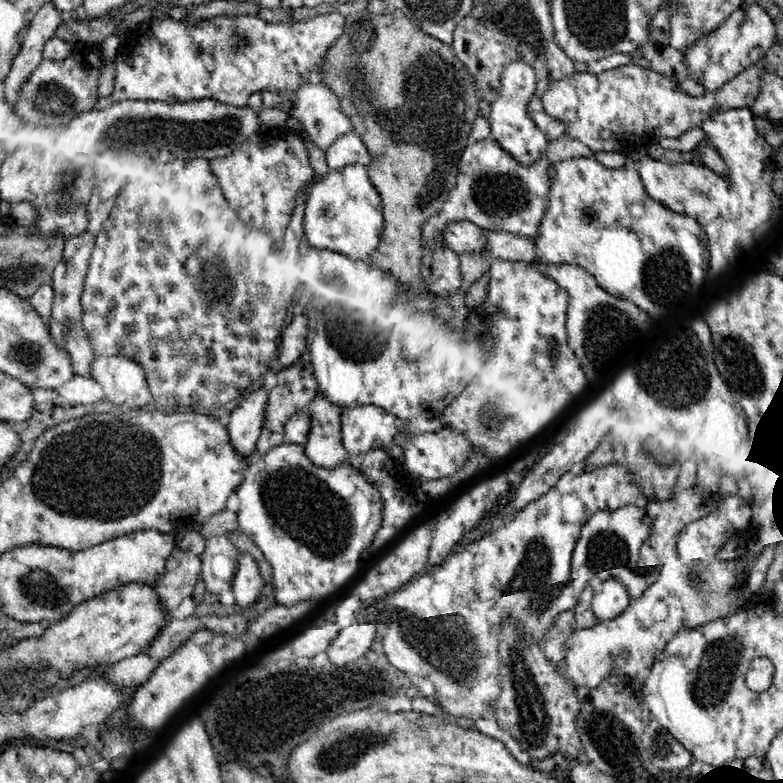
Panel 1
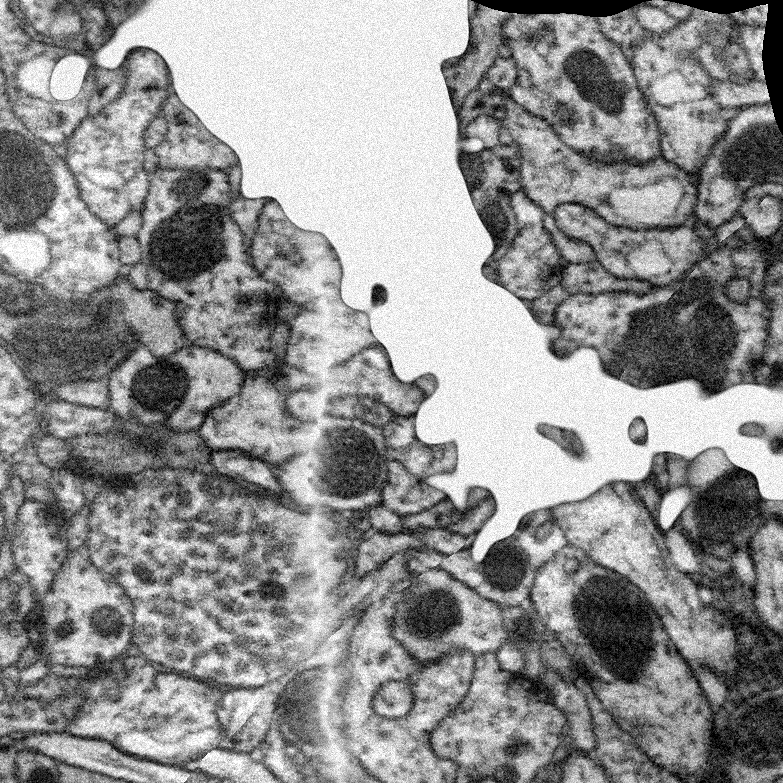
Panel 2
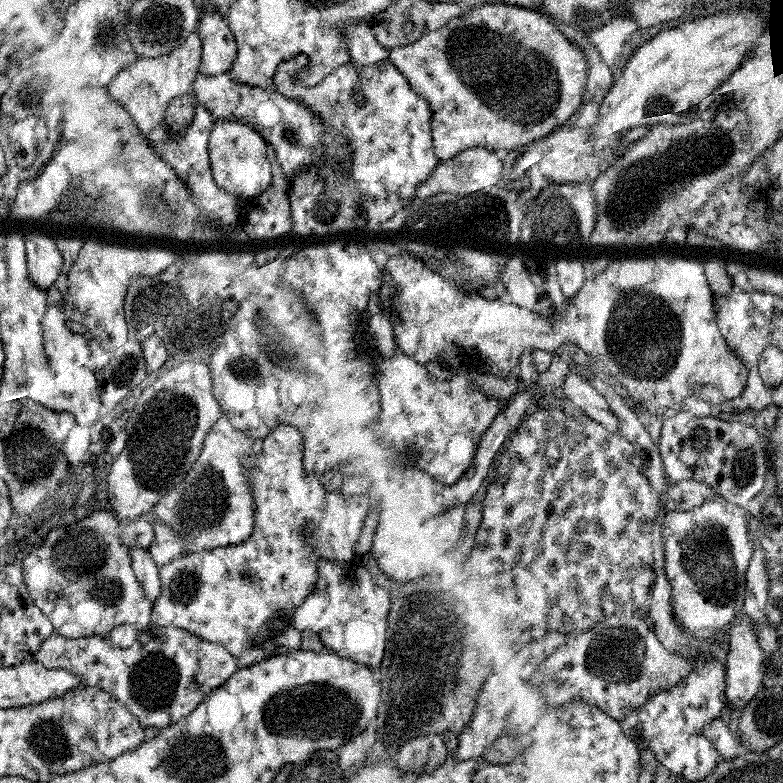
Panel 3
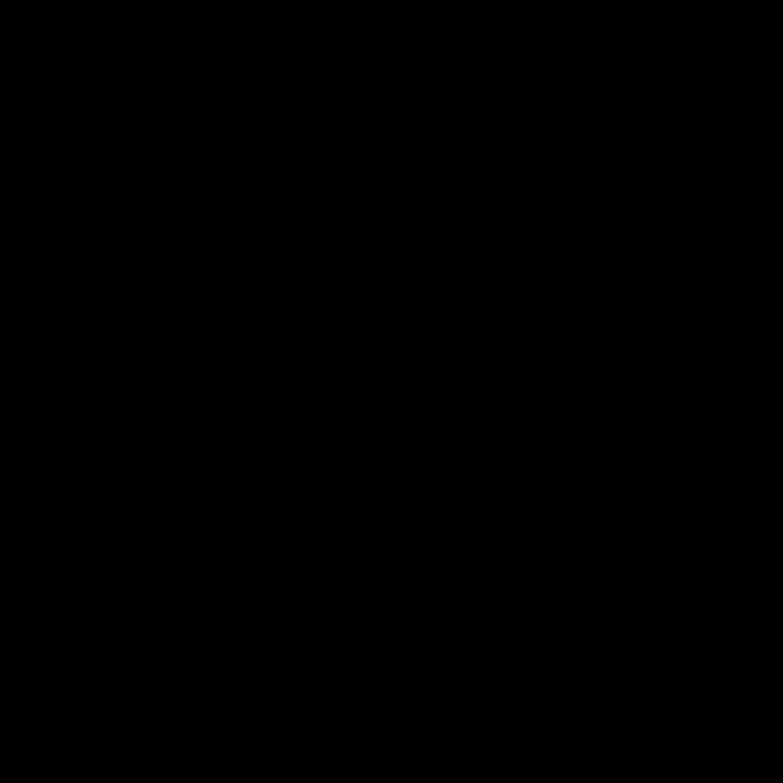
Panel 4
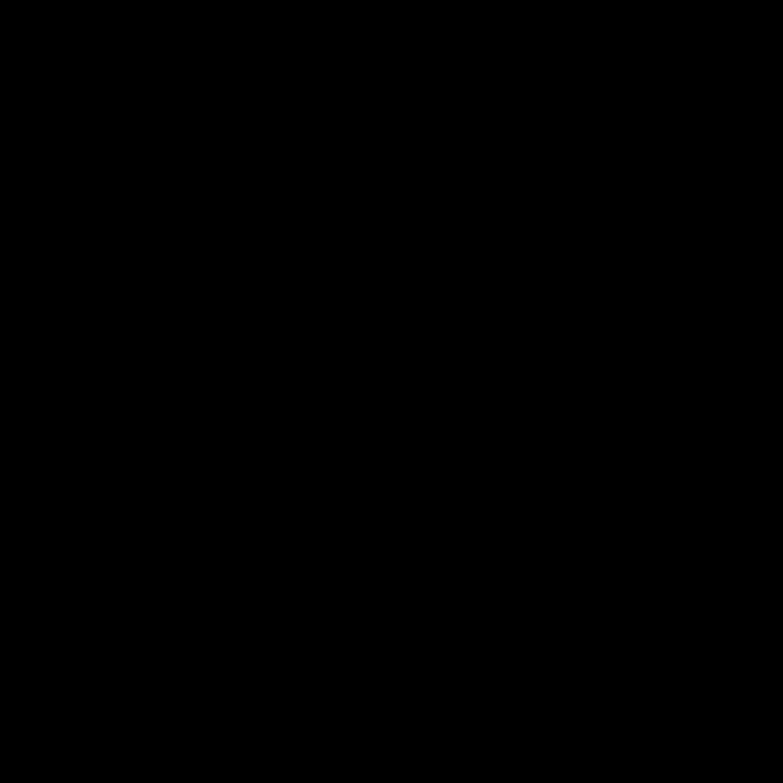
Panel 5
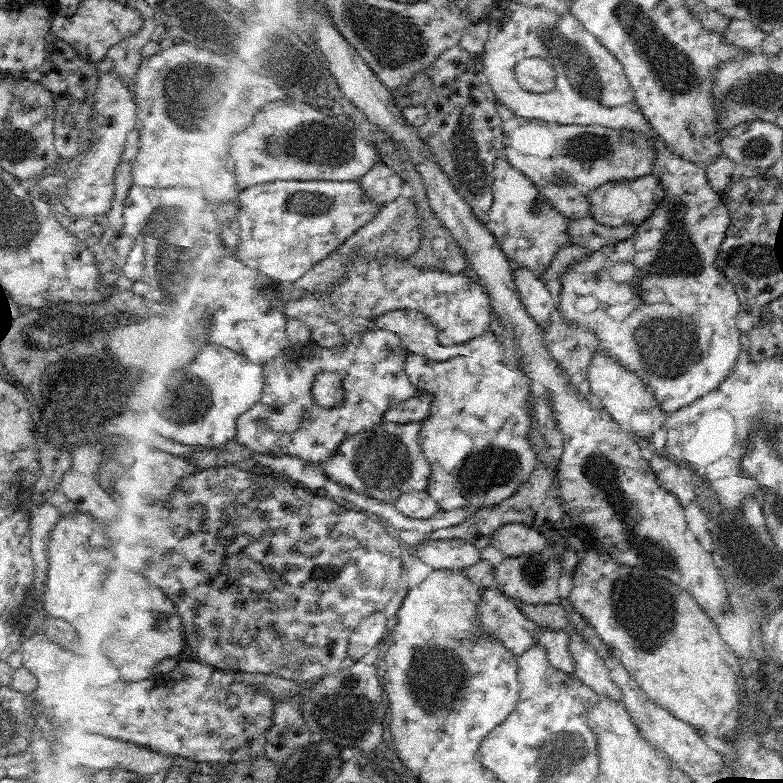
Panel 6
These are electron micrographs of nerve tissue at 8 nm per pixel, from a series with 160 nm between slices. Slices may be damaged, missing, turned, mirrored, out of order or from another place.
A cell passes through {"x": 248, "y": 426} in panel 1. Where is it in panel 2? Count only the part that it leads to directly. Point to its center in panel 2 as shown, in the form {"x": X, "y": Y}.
{"x": 425, "y": 561}

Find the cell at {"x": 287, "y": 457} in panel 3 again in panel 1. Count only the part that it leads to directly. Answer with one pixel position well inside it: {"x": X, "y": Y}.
{"x": 494, "y": 192}

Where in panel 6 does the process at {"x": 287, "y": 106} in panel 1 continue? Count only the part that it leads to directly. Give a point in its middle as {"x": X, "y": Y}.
{"x": 81, "y": 485}

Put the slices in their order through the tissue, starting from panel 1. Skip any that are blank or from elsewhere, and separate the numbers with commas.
1, 6, 2, 3

